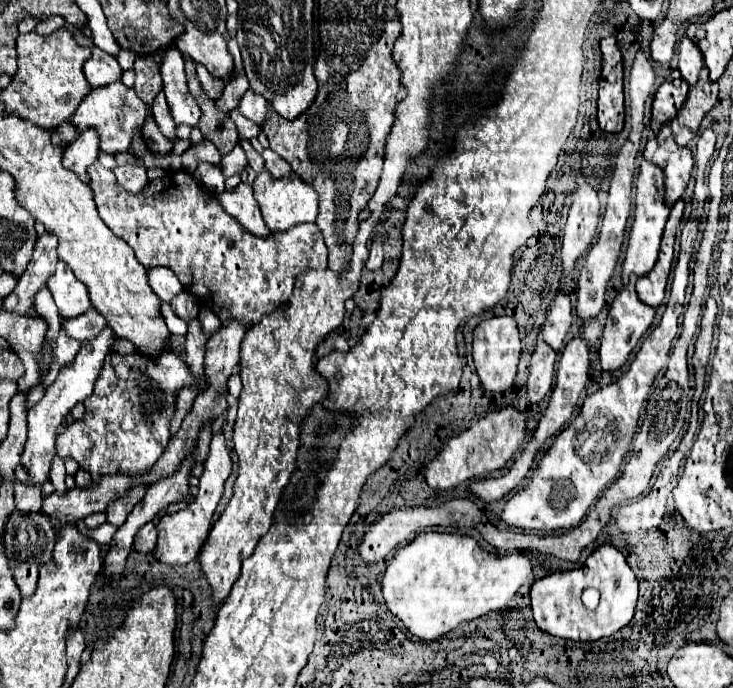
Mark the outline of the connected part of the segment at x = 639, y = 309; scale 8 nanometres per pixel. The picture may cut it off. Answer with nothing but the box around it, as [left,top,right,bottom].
[600,281,656,371]

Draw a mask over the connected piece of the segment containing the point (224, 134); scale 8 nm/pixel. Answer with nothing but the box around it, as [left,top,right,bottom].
[186,59,238,155]

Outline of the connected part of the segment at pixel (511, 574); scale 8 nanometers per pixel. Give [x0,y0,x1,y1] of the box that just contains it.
[382,531,532,641]

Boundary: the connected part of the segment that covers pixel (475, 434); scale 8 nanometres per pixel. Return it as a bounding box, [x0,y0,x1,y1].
[426,407,526,491]

